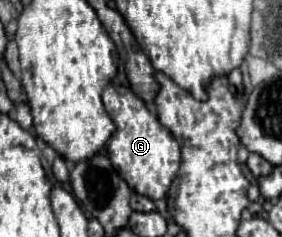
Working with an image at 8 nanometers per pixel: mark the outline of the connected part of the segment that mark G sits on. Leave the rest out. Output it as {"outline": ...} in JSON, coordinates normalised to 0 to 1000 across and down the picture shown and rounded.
{"outline":[[[394,354],[365,388],[365,439],[379,481],[408,523],[408,565],[387,591],[379,641],[415,734],[457,776],[457,793],[500,827],[535,835],[543,852],[592,827],[613,751],[635,726],[642,616],[628,591],[571,532],[557,481],[521,456],[521,439],[479,405],[450,363]]]}

